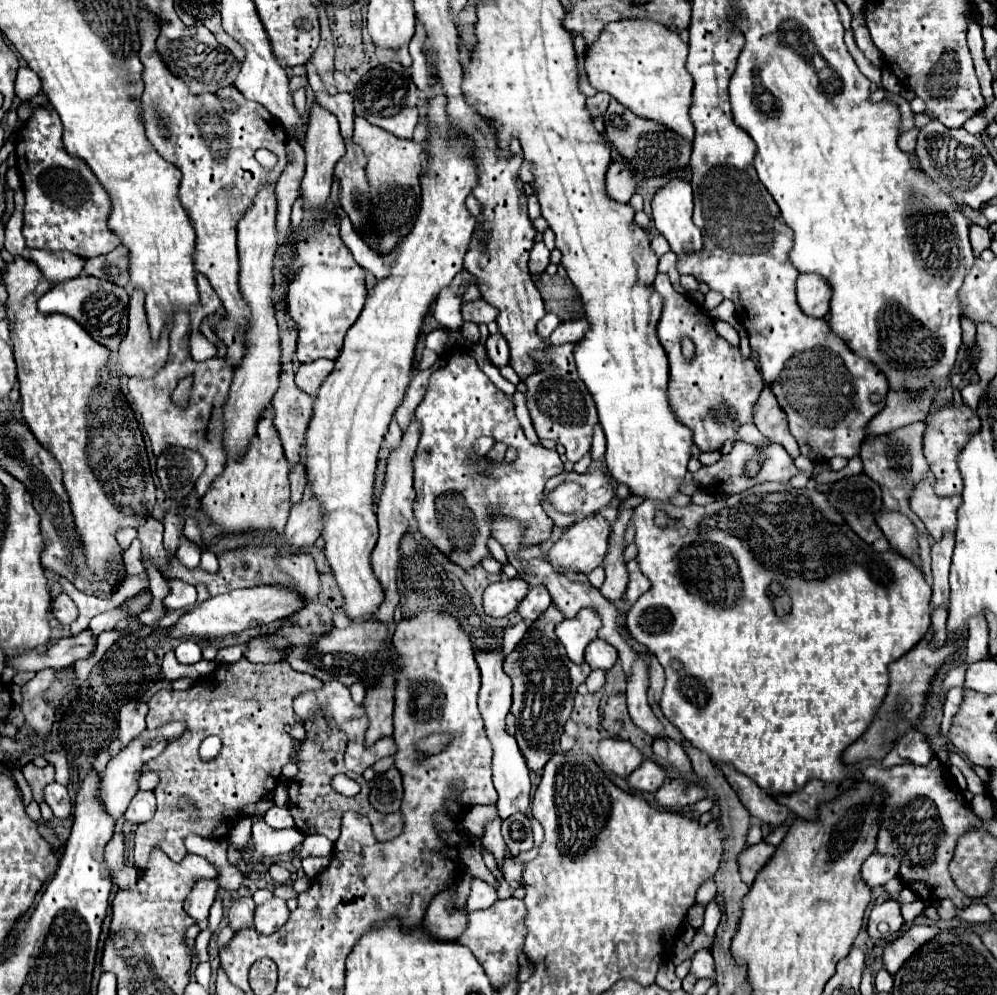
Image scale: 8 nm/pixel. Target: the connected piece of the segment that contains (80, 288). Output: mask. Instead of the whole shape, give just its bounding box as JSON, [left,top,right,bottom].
[39,277,129,351]

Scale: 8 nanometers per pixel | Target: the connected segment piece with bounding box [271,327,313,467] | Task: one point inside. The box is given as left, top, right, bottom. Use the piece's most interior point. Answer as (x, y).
(292, 407)

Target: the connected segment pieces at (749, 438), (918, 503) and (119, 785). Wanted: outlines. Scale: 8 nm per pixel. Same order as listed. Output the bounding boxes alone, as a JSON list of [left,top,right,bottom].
[[735,425,767,445],[909,475,961,541],[101,723,185,821]]

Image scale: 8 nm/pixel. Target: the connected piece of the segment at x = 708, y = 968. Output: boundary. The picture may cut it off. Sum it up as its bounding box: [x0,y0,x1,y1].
[691,947,715,979]

